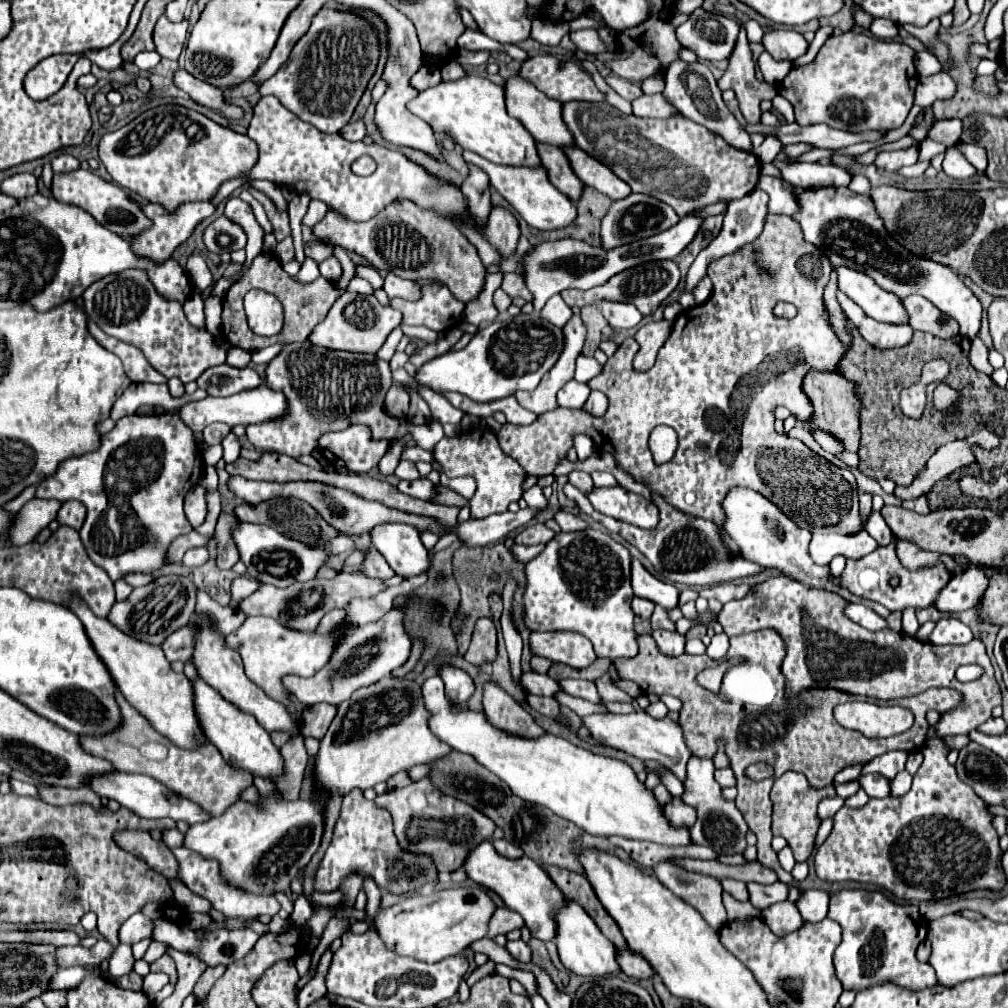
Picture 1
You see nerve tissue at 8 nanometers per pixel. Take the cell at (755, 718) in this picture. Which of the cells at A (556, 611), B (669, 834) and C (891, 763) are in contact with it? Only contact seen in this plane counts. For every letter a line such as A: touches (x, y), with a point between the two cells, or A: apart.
A: touches (630, 656)
B: apart
C: touches (886, 752)

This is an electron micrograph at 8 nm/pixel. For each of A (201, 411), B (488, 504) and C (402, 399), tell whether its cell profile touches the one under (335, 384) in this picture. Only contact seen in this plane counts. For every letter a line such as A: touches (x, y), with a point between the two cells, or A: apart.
A: touches (276, 418)
B: touches (437, 443)
C: touches (385, 407)

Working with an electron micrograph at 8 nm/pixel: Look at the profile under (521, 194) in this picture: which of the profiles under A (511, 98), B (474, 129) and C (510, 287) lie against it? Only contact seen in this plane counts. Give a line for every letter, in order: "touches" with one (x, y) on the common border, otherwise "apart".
A: apart
B: touches (498, 163)
C: apart

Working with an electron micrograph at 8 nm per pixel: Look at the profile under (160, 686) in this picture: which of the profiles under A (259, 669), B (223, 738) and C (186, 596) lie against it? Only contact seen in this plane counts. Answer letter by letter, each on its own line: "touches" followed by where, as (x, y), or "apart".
A: apart
B: touches (194, 710)
C: touches (128, 634)

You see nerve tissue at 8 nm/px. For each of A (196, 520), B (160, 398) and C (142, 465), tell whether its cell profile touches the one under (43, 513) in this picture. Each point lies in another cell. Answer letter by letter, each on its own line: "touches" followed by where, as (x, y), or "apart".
A: apart
B: apart
C: touches (49, 498)

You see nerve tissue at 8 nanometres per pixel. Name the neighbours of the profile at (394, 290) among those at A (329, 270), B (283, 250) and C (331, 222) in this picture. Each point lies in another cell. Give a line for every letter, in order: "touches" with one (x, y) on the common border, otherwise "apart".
A: apart
B: apart
C: touches (403, 277)

